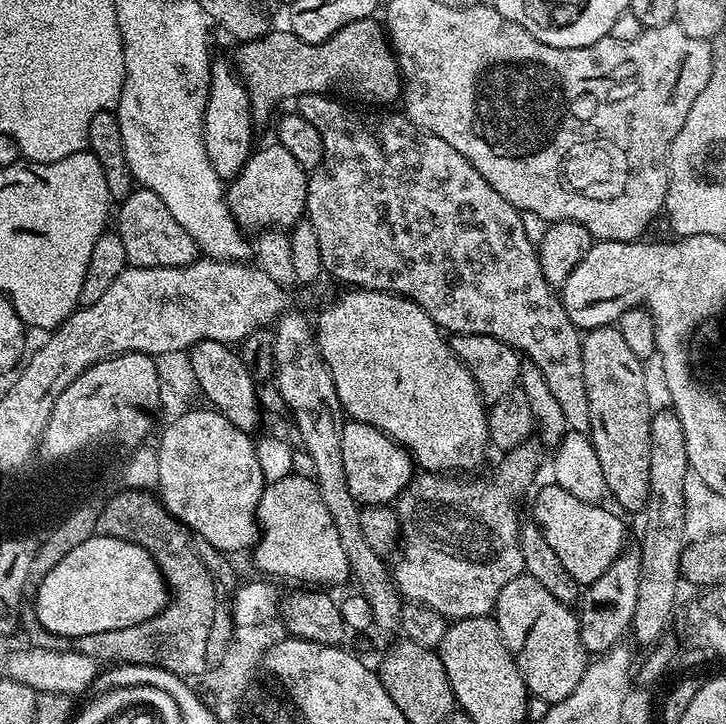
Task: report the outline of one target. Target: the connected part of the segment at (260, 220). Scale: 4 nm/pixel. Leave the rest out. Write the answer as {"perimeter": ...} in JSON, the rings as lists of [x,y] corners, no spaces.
{"perimeter":[[[279,142],[269,148],[257,147],[248,157],[246,166],[226,188],[228,209],[241,229],[288,230],[300,223],[305,215],[309,173]]]}

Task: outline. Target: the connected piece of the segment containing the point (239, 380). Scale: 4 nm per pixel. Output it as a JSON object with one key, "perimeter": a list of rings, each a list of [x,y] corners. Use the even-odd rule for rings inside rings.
{"perimeter":[[[217,340],[198,342],[188,352],[190,364],[194,368],[194,376],[199,391],[209,405],[220,412],[240,432],[255,433],[260,424],[262,409],[258,395],[258,384],[251,372],[244,365],[241,353],[235,347]]]}

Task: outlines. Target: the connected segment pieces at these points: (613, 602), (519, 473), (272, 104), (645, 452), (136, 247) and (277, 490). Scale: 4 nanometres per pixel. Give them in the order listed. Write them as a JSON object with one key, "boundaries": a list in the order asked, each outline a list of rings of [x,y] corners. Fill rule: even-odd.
{"boundaries":[[[[636,550],[621,552],[618,559],[609,566],[606,574],[583,589],[578,604],[580,637],[585,652],[601,654],[611,650],[624,640],[634,618],[634,606],[638,606],[638,578],[640,577],[640,554]]],[[[529,437],[529,440],[518,445],[514,450],[505,453],[501,458],[500,464],[493,470],[490,478],[484,478],[482,476],[478,476],[476,478],[472,478],[470,480],[452,480],[456,478],[449,478],[447,475],[433,474],[433,473],[423,473],[417,475],[413,481],[408,485],[407,488],[404,489],[403,492],[400,493],[399,496],[396,497],[394,501],[394,511],[396,513],[396,521],[400,524],[400,539],[398,544],[398,557],[400,556],[400,561],[397,562],[396,568],[394,564],[394,579],[396,583],[396,587],[399,588],[399,593],[403,597],[405,601],[411,602],[416,606],[423,606],[425,609],[431,610],[433,608],[434,611],[437,612],[440,616],[448,616],[447,619],[449,621],[453,620],[465,620],[466,618],[474,618],[475,616],[487,616],[489,613],[495,609],[496,599],[498,598],[498,594],[502,594],[502,586],[506,586],[506,582],[510,582],[514,578],[518,578],[524,572],[524,563],[522,562],[522,550],[520,544],[520,525],[521,521],[518,518],[518,502],[523,498],[524,494],[531,488],[535,478],[536,472],[538,470],[538,462],[540,460],[540,448],[542,449],[541,443],[537,437]]],[[[379,19],[350,22],[321,44],[302,42],[302,38],[290,30],[283,31],[269,31],[268,35],[243,41],[237,47],[240,49],[234,59],[234,71],[248,91],[252,114],[257,121],[266,119],[283,100],[292,102],[315,92],[333,92],[349,101],[361,100],[364,106],[388,106],[391,100],[401,99],[400,66]]],[[[604,325],[589,329],[581,339],[583,346],[582,374],[586,396],[589,399],[591,430],[589,439],[598,454],[607,493],[626,510],[641,511],[648,503],[650,474],[649,422],[652,408],[648,406],[648,386],[644,374],[645,365],[637,358],[632,346],[622,338],[619,327]]],[[[137,187],[119,205],[120,225],[118,231],[122,246],[126,246],[126,258],[134,268],[186,267],[198,259],[198,249],[194,238],[174,222],[174,214],[166,210],[166,202],[149,188]]],[[[299,474],[265,483],[256,511],[258,539],[250,555],[257,573],[268,578],[285,576],[288,580],[305,580],[308,586],[340,584],[350,576],[349,562],[331,514],[320,497],[315,479]]]]}

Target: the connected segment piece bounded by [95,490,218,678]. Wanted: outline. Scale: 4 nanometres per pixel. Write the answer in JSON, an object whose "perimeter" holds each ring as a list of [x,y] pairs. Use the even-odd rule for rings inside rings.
{"perimeter":[[[120,490],[107,497],[95,535],[113,536],[143,546],[156,560],[170,599],[161,612],[146,622],[96,634],[96,660],[104,666],[149,664],[170,670],[176,676],[200,676],[210,665],[207,639],[218,605],[216,583],[195,553],[194,536],[188,527],[170,515],[153,493],[151,496],[148,492],[132,491]]]}

